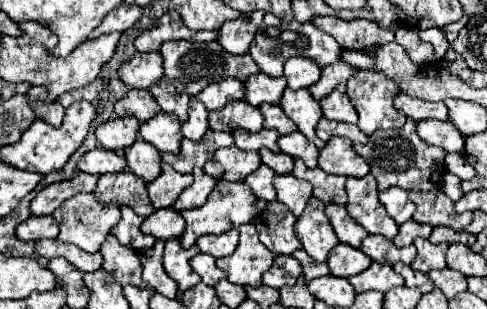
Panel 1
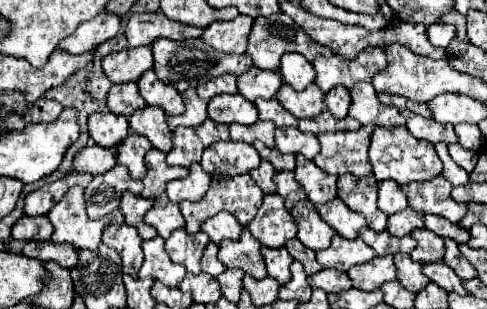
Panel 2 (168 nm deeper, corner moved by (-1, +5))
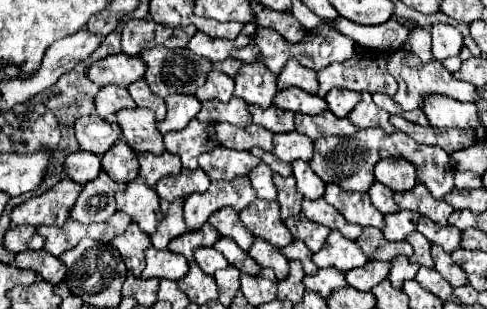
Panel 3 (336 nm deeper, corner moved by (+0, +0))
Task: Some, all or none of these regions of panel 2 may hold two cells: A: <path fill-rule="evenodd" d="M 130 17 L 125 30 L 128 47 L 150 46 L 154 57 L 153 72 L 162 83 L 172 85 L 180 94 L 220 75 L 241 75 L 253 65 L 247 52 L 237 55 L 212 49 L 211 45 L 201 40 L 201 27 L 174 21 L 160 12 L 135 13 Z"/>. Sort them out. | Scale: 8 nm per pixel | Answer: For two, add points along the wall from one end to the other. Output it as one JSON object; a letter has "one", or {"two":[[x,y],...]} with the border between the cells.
{"A":{"two":[[199,38],[173,40],[160,37],[156,38],[149,45]]}}

